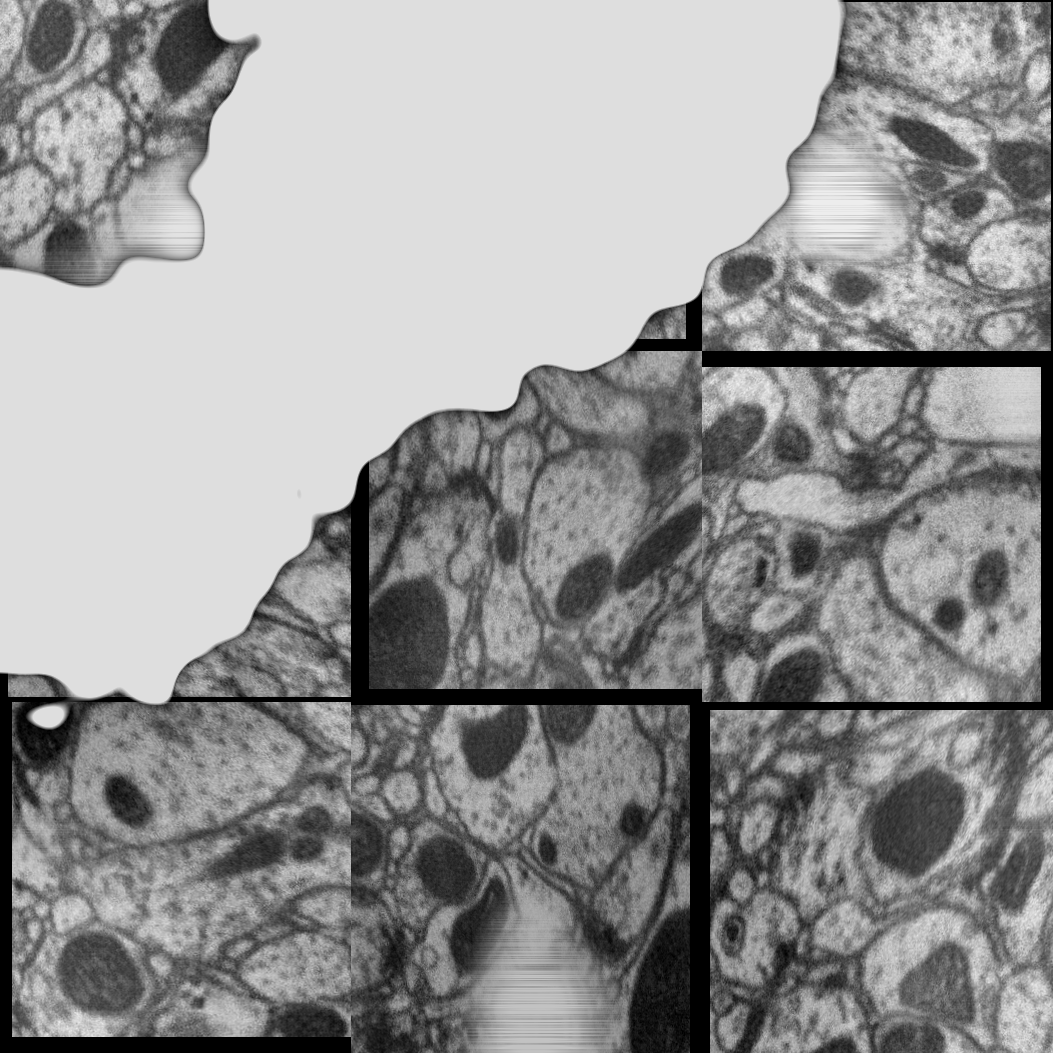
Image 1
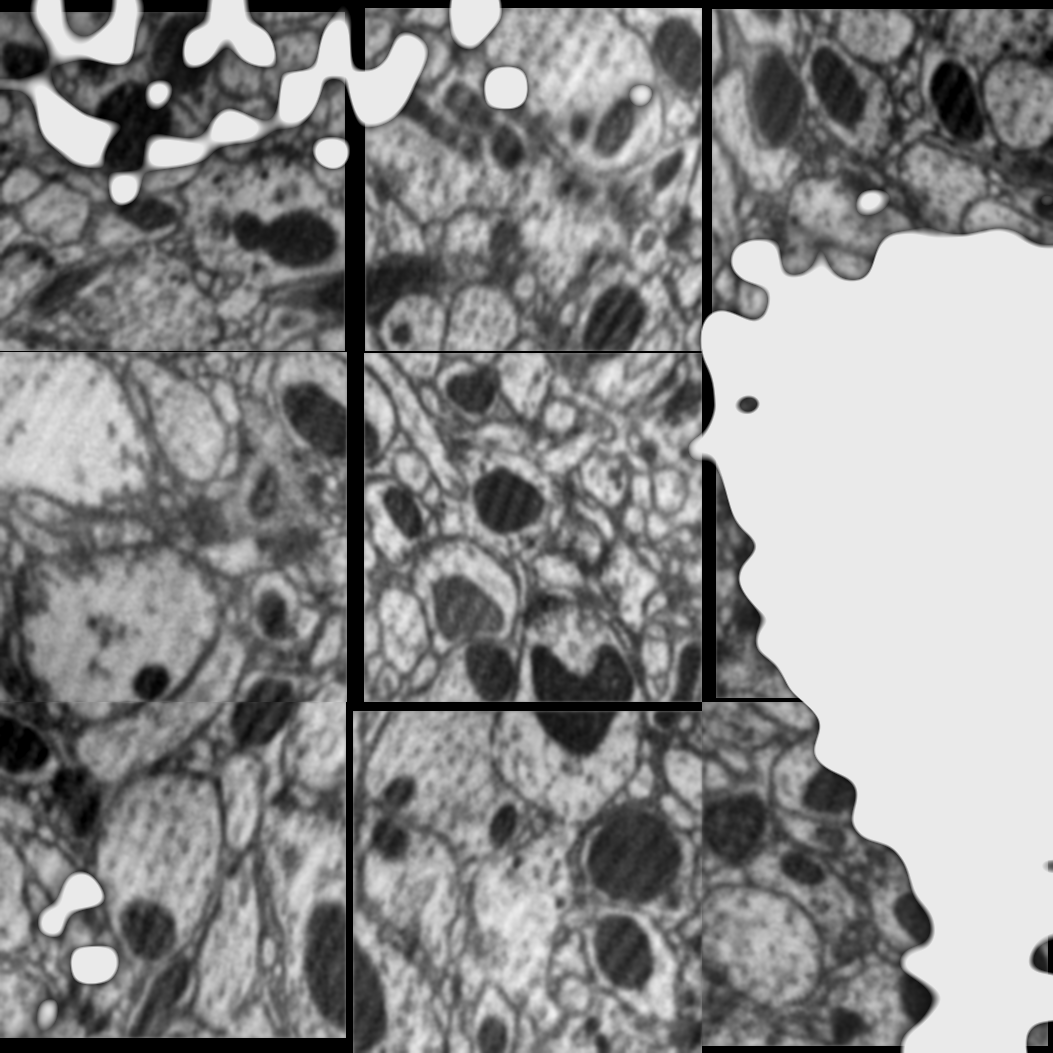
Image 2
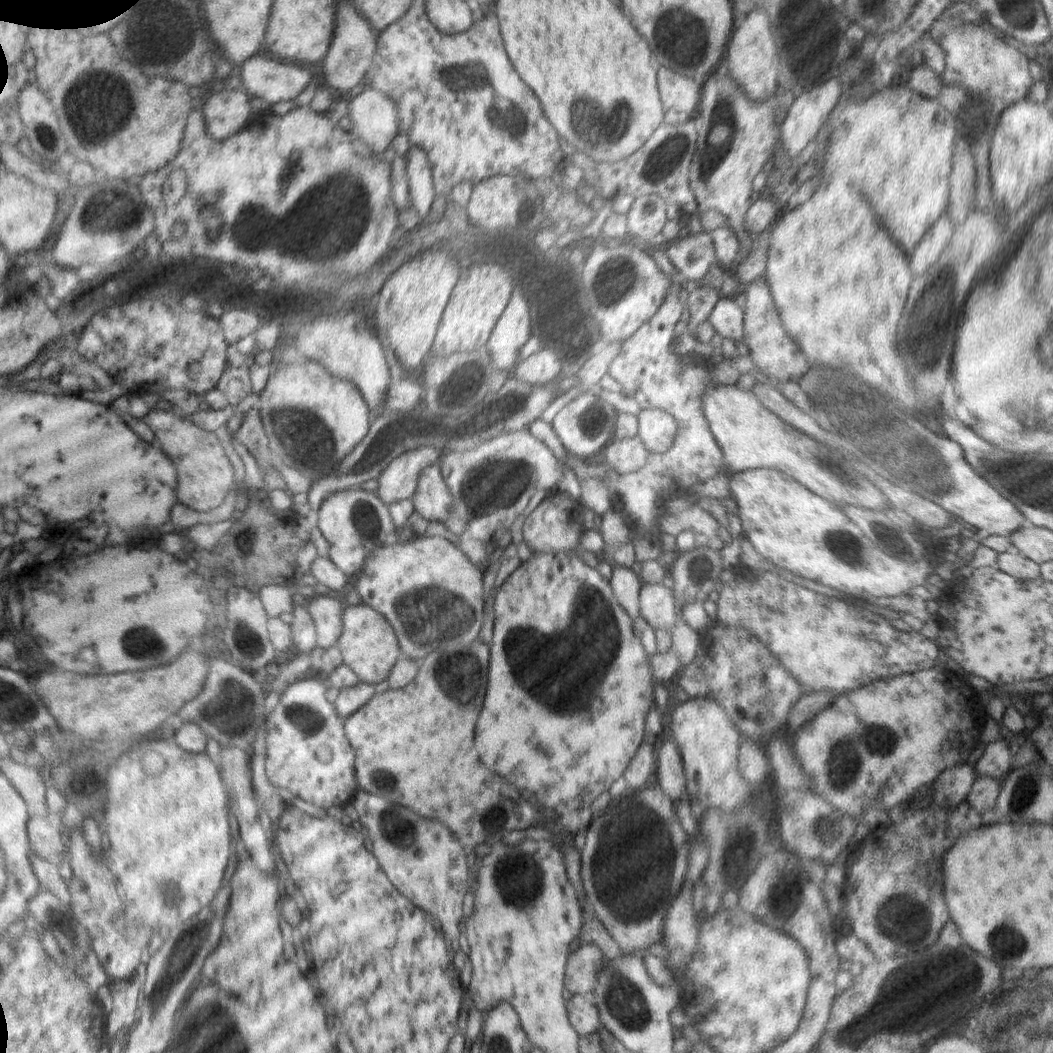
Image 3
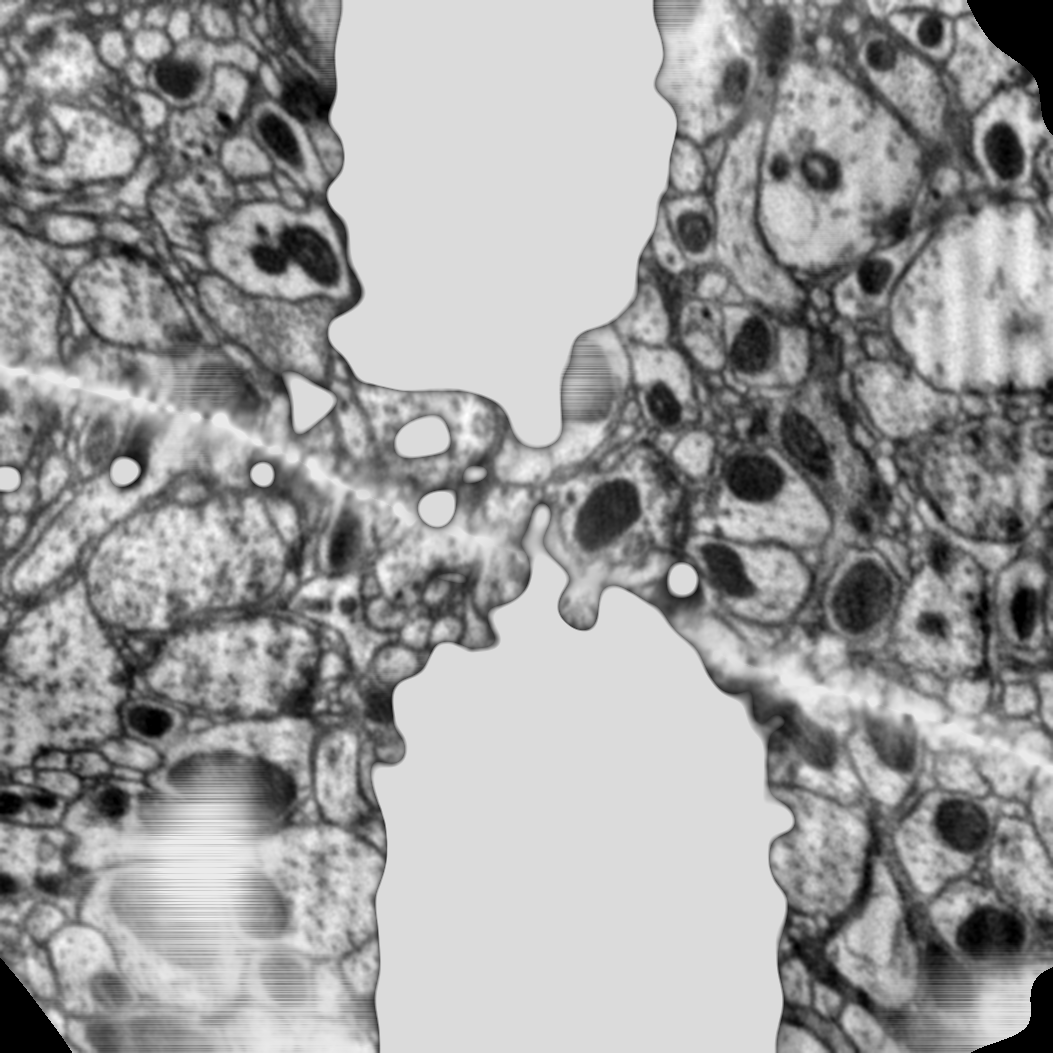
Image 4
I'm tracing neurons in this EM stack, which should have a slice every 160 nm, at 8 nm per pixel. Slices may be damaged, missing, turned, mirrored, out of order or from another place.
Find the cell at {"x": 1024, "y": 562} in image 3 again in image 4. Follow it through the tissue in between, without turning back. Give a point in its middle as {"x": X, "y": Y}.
{"x": 91, "y": 764}

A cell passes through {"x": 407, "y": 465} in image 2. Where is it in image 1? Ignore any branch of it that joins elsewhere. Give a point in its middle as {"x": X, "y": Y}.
{"x": 1039, "y": 794}

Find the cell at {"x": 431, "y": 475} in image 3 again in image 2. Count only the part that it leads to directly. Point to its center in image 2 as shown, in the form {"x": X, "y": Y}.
{"x": 339, "y": 346}

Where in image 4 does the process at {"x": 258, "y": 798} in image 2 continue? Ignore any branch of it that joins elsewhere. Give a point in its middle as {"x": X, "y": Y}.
{"x": 683, "y": 164}

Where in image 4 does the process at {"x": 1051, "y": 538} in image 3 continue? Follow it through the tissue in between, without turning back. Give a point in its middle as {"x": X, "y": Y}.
{"x": 63, "y": 783}

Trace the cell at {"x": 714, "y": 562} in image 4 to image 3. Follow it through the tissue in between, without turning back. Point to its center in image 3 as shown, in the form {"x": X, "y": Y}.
{"x": 417, "y": 300}

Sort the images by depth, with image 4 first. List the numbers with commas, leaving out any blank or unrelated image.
4, 1, 2, 3

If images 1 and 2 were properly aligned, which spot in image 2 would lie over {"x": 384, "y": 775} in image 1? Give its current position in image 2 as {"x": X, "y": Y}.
{"x": 686, "y": 758}

